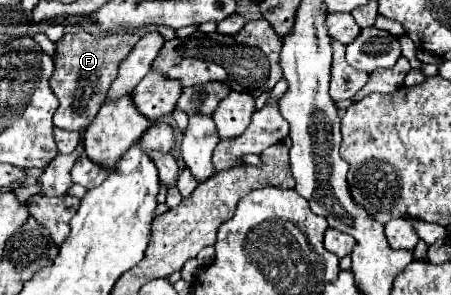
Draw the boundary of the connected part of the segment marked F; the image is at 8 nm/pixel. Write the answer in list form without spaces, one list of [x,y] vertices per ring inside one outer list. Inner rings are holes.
[[[83,30],[63,36],[57,44],[55,72],[51,76],[51,88],[61,102],[53,116],[57,128],[81,132],[93,122],[107,98],[113,78],[117,78],[119,64],[127,58],[137,40],[139,36],[97,36]]]

